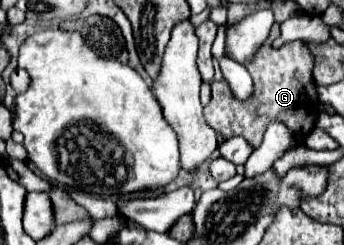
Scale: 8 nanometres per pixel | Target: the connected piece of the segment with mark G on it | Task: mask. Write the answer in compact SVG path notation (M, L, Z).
M273 24L267 42L263 42L263 46L259 48L259 54L255 54L251 62L243 64L253 78L253 94L247 100L237 100L227 80L211 82L211 102L205 106L205 118L207 124L211 124L213 130L223 136L223 140L241 136L253 148L259 148L267 124L275 120L291 130L293 136L291 148L297 148L315 128L315 120L319 116L317 110L319 98L311 76L313 56L307 50L307 46L299 40L277 46L277 38L279 38L279 24Z

